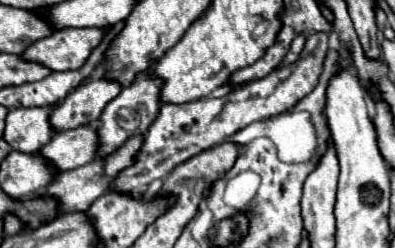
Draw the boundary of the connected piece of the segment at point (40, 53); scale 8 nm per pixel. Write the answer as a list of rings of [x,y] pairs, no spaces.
[[[64,27],[46,39],[30,45],[22,57],[46,65],[52,71],[80,69],[90,57],[92,49],[100,45],[110,27]]]

